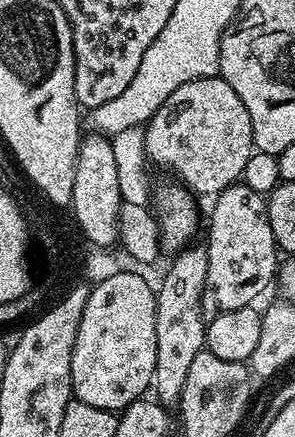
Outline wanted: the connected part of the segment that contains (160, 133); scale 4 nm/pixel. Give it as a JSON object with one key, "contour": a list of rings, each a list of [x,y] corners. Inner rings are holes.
{"contour":[[[219,74],[178,86],[149,118],[144,132],[147,159],[173,172],[173,177],[197,198],[218,197],[237,183],[254,151],[250,110],[234,94],[234,86]]]}

